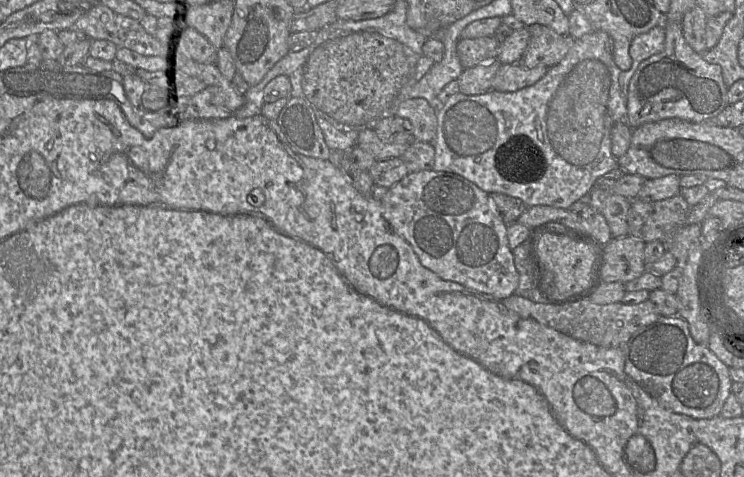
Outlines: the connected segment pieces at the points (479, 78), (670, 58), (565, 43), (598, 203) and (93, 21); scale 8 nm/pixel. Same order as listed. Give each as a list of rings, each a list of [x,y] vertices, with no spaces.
[[[497,60],[464,69],[457,79],[459,93],[480,95],[492,90],[492,80],[502,64]]]
[[[666,20],[664,48],[640,63],[628,87],[626,123],[632,128],[668,118],[689,122],[712,119],[728,105],[722,69],[706,61],[686,42],[681,22]]]
[[[531,25],[528,30],[530,34],[528,46],[519,63],[516,63],[527,69],[555,66],[563,60],[575,43],[571,36],[560,35],[543,25]]]
[[[606,180],[597,189],[591,188],[590,206],[606,219],[613,238],[630,235],[628,212],[631,200],[613,193],[613,182]]]
[[[102,4],[92,6],[78,18],[72,30],[81,31],[91,40],[106,40],[114,43],[117,48],[126,48],[142,56],[156,56],[169,60],[167,47],[155,40],[139,24],[139,21],[119,15]]]

